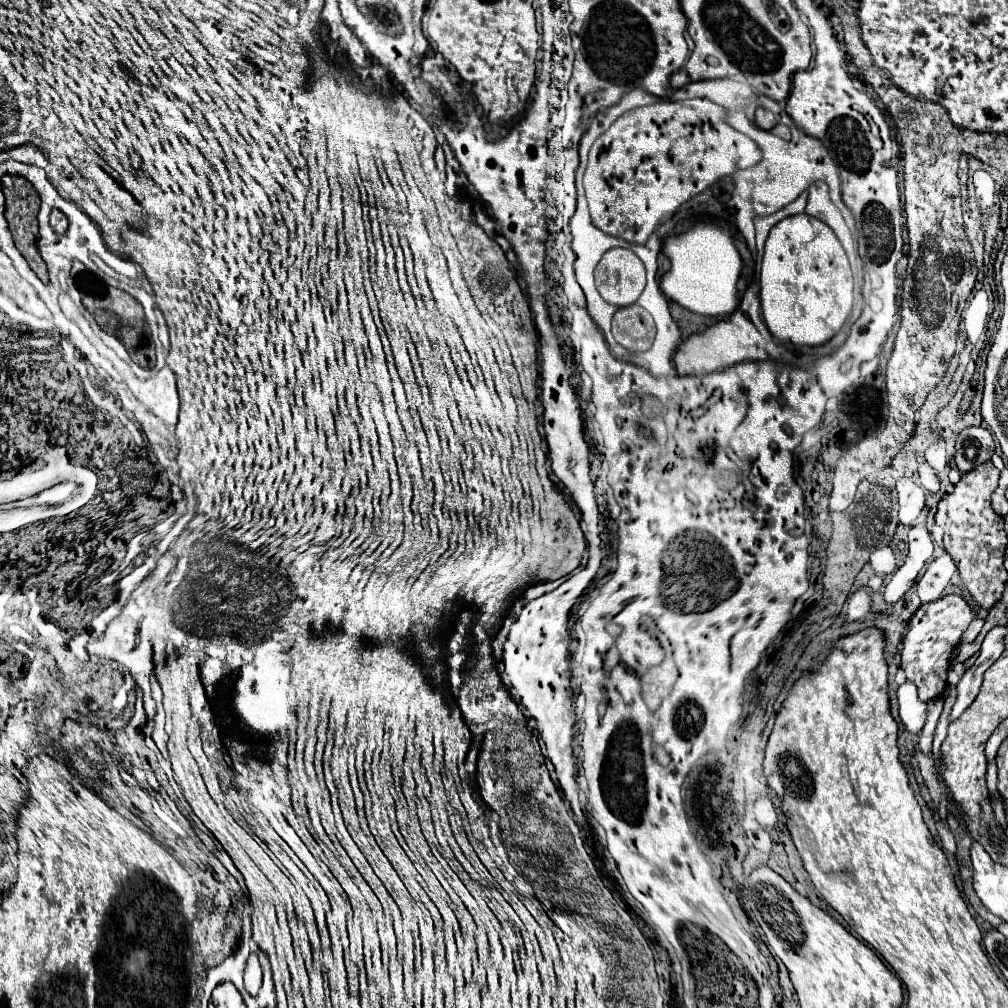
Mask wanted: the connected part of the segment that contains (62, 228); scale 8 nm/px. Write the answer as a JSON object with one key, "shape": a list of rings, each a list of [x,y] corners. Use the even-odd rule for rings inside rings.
{"shape":[[[53,209],[51,211],[51,217],[49,217],[49,221],[51,221],[51,227],[53,227],[53,231],[55,233],[65,233],[67,231],[67,217],[59,211],[59,209]]]}

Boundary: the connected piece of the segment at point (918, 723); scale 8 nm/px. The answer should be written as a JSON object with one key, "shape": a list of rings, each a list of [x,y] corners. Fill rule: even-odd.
{"shape":[[[911,681],[901,685],[897,695],[899,695],[899,715],[901,715],[905,729],[909,733],[919,733],[927,723],[927,715],[925,715],[927,703],[919,701],[917,687]]]}

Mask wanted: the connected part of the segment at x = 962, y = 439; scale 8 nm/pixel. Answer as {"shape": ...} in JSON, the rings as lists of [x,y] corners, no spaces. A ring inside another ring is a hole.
{"shape":[[[967,427],[957,435],[955,443],[955,465],[961,473],[969,473],[981,463],[989,461],[995,453],[997,445],[993,435],[985,427]]]}

